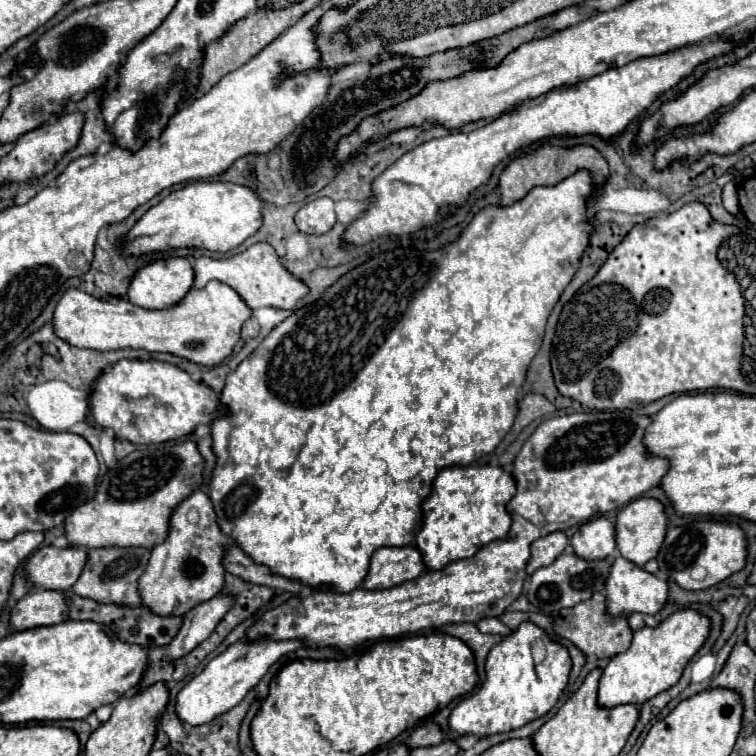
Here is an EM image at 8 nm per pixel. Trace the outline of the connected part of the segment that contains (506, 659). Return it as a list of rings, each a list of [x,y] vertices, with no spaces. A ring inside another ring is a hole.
[[[524,621],[512,635],[504,637],[494,649],[490,649],[486,659],[486,679],[472,697],[462,699],[452,709],[448,717],[450,731],[456,731],[458,735],[490,737],[496,733],[520,729],[526,723],[544,717],[564,691],[570,667],[572,661],[568,651],[560,643],[552,641],[540,627]],[[538,641],[546,649],[544,661],[536,661],[532,655],[532,647]]]

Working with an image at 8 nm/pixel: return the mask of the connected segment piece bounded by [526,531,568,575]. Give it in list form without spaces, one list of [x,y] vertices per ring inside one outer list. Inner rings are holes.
[[[554,531],[546,537],[540,537],[532,543],[532,557],[530,563],[526,567],[528,575],[534,573],[538,567],[546,567],[550,565],[568,545],[568,537],[562,531]]]

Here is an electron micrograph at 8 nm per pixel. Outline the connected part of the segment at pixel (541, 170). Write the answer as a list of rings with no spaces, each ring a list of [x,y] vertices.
[[[542,145],[538,151],[514,159],[504,169],[504,173],[500,175],[500,183],[498,183],[500,197],[502,197],[500,205],[504,205],[504,207],[512,205],[512,203],[520,201],[522,197],[526,197],[526,193],[532,187],[536,187],[536,185],[552,187],[552,185],[564,181],[566,177],[574,175],[580,169],[586,169],[590,173],[594,185],[604,185],[608,181],[608,163],[602,159],[602,155],[594,147],[580,145],[580,147],[574,147],[574,149],[564,149],[564,147],[556,147],[556,145]]]

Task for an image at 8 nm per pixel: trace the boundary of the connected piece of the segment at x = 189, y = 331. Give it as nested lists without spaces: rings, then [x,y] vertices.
[[[210,281],[202,289],[190,289],[192,297],[184,297],[168,309],[148,311],[126,299],[96,299],[80,289],[66,289],[56,303],[52,325],[54,333],[74,347],[96,351],[112,349],[144,349],[150,353],[172,353],[198,365],[214,367],[226,359],[240,339],[240,327],[252,317],[252,309],[242,297],[220,281]]]

